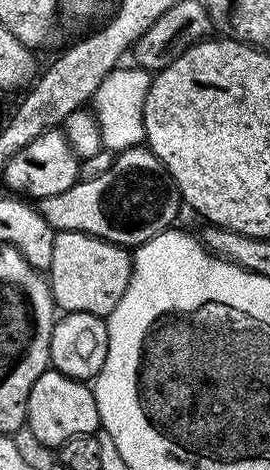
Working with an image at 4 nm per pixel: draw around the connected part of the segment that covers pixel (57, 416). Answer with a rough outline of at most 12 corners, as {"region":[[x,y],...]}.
{"region":[[51,367],[30,387],[27,432],[44,445],[100,428],[96,394]]}

